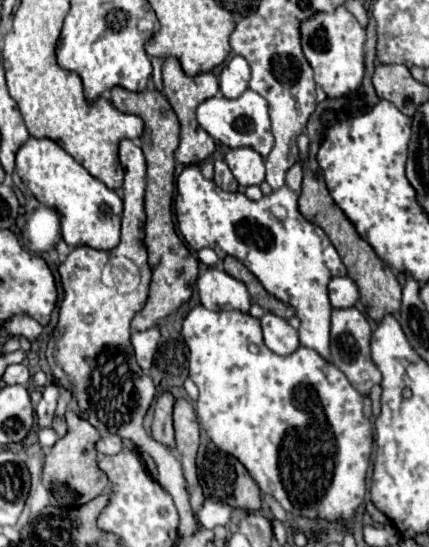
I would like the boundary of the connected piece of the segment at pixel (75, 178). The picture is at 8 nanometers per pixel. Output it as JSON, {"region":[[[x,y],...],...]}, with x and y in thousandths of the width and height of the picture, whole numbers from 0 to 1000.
{"region":[[[70,252],[37,278],[37,314],[93,373],[140,391],[145,435],[159,450],[205,446],[224,457],[261,457],[275,450],[284,362],[242,333],[210,322],[140,263],[117,252]]]}

